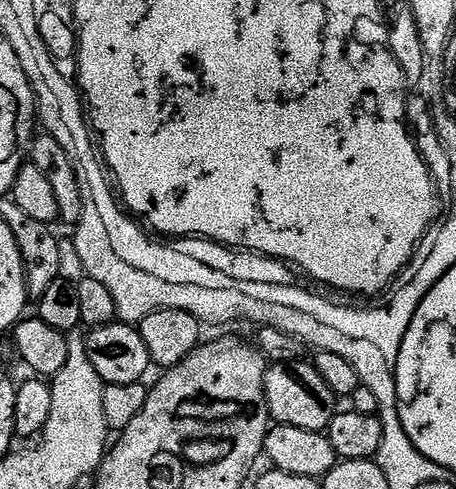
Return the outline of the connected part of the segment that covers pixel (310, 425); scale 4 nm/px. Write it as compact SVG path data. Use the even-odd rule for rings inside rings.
M314 362L270 364L263 377L263 388L270 418L284 427L326 432L332 417L337 414L337 396L333 389L329 389L329 385L325 385L325 380L321 378L321 373L317 373Z

